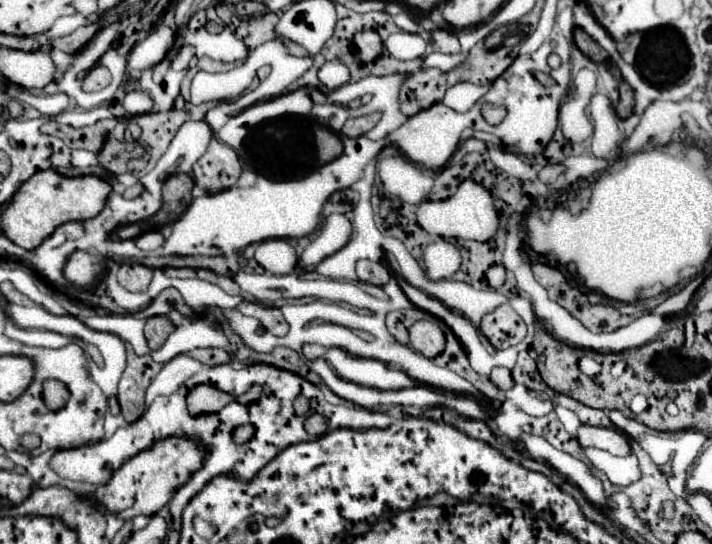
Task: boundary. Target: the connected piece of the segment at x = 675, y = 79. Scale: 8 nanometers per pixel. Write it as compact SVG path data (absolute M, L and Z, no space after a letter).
M657 26L657 28L651 28L651 30L643 32L641 34L641 44L637 46L637 52L635 52L633 66L649 84L653 84L657 88L683 84L691 78L689 48L687 48L683 36L673 26Z

